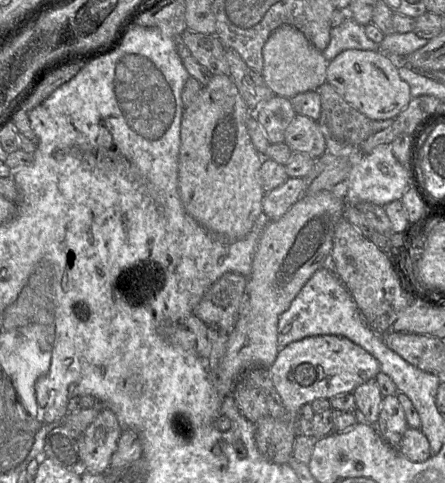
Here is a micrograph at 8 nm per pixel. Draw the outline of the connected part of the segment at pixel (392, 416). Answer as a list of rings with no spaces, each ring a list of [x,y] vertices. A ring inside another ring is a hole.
[[[397,396],[383,397],[379,418],[374,426],[390,446],[398,448],[401,438],[409,426]]]

